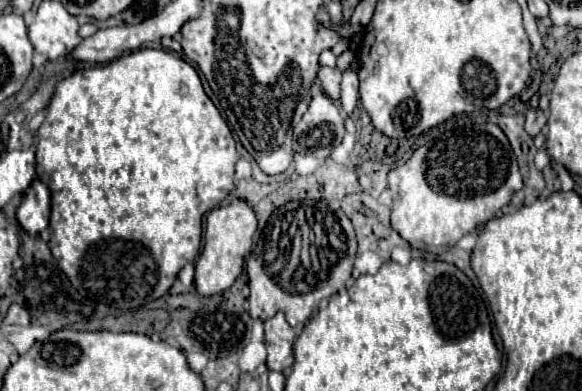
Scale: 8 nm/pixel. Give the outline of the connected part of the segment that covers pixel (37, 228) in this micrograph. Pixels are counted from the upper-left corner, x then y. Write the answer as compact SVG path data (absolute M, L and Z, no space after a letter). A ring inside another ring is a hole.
M35 179L17 209L17 221L27 233L37 235L49 225L49 201L51 191L47 189L47 183Z

